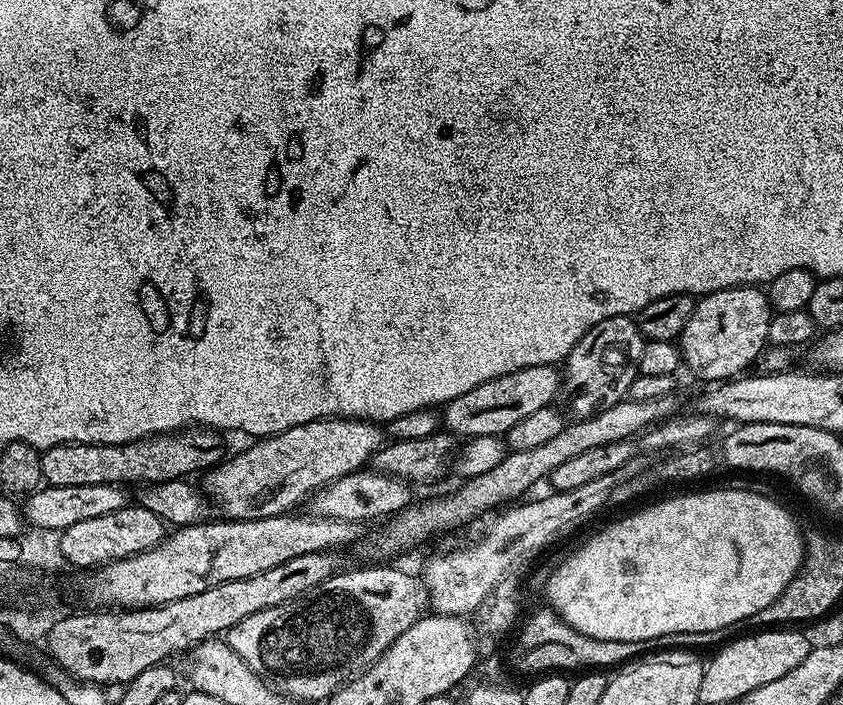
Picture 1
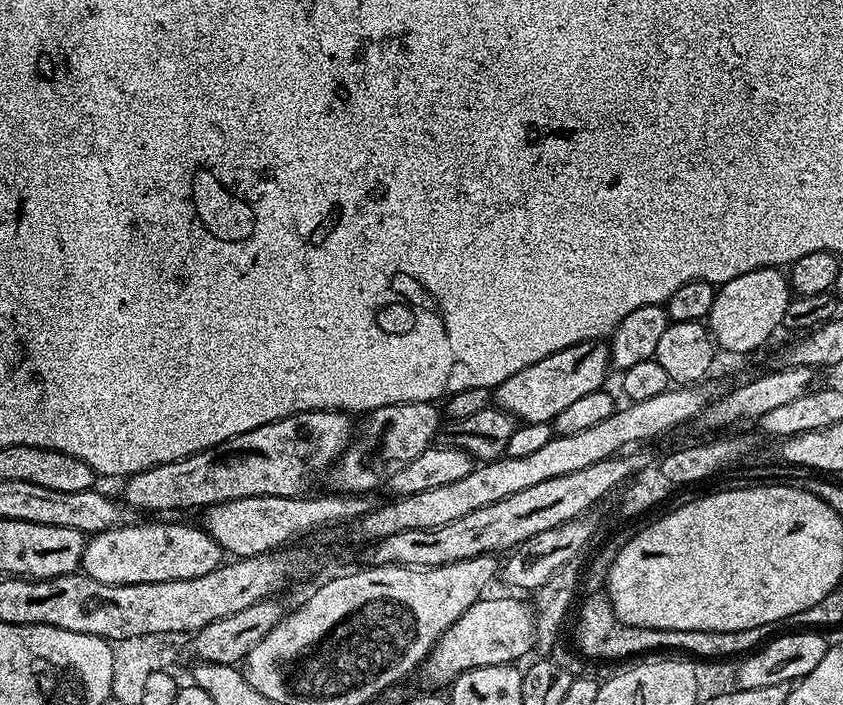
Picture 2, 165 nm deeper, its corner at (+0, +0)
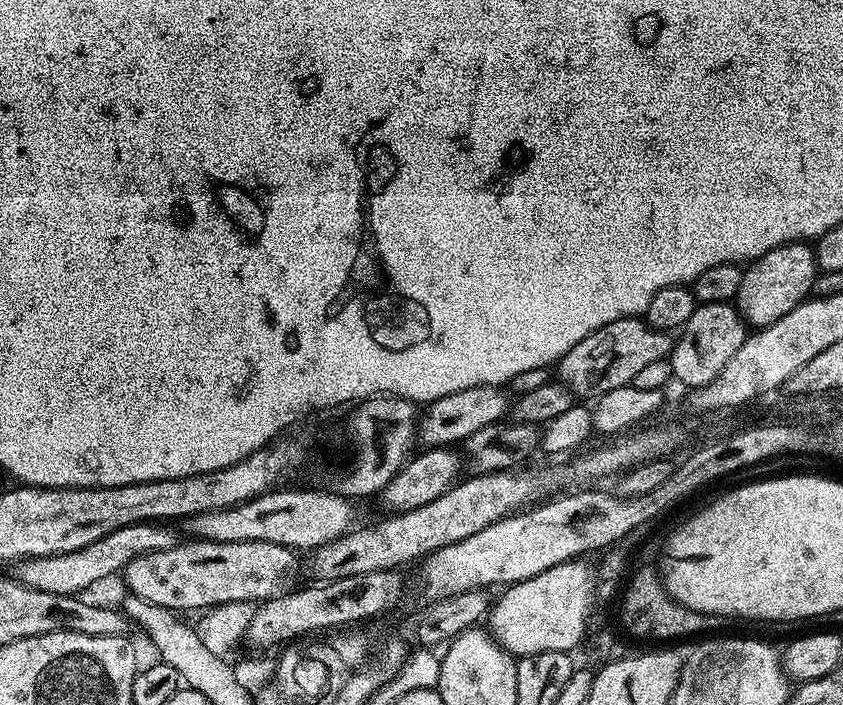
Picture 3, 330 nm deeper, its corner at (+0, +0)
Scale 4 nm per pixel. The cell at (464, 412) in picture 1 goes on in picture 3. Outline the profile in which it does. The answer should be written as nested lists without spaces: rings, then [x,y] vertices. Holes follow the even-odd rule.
[[[627,316],[582,338],[578,346],[574,346],[558,361],[558,376],[563,383],[576,390],[589,384],[596,394],[615,388],[627,388],[644,367],[659,360],[668,360],[672,355],[673,345],[674,336],[671,331],[649,324],[647,319]]]

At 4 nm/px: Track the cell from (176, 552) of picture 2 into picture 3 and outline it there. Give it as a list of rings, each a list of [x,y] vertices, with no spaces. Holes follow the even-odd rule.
[[[207,538],[199,539],[198,542],[186,545],[182,542],[174,548],[151,552],[132,560],[122,573],[122,579],[128,583],[127,591],[154,606],[170,608],[176,614],[185,614],[184,612],[192,612],[195,608],[209,610],[224,603],[272,600],[276,596],[287,595],[297,587],[296,571],[300,564],[296,561],[297,553],[291,548],[274,542],[218,542]]]

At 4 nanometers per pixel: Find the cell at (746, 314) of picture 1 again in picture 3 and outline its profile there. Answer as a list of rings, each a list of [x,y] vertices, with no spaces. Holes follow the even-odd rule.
[[[811,243],[783,244],[762,254],[744,268],[742,286],[735,303],[749,325],[765,328],[778,322],[782,314],[790,314],[794,306],[813,295],[817,275],[816,254]]]

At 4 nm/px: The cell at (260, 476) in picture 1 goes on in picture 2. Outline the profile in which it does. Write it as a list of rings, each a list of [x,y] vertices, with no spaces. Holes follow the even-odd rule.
[[[410,402],[409,404],[391,404],[373,408],[363,417],[364,425],[359,425],[348,449],[340,455],[327,473],[326,481],[336,494],[372,494],[376,487],[381,487],[382,476],[376,469],[388,467],[388,470],[418,458],[422,450],[433,447],[436,431],[440,428],[442,412],[435,403]],[[365,419],[365,420],[364,420]],[[376,452],[376,460],[372,455]]]

